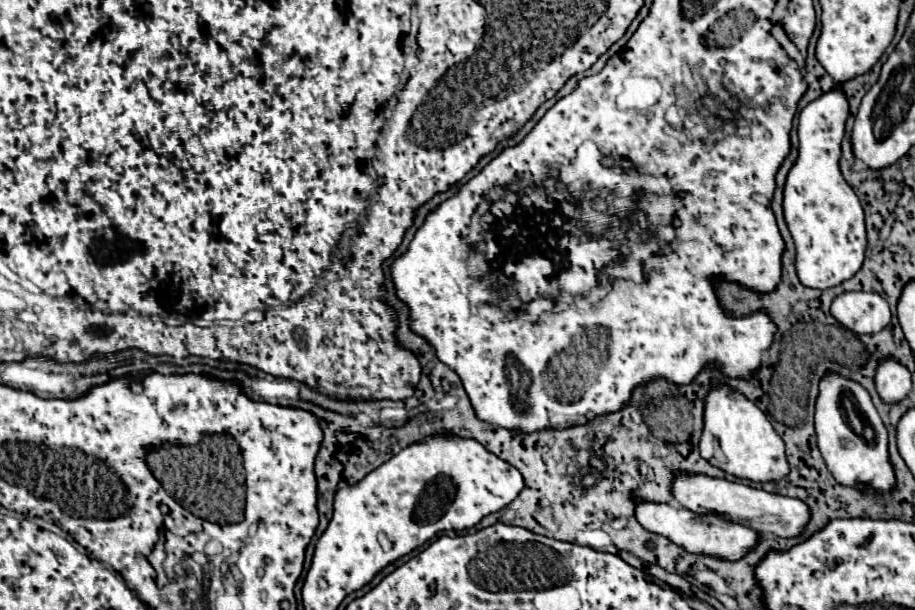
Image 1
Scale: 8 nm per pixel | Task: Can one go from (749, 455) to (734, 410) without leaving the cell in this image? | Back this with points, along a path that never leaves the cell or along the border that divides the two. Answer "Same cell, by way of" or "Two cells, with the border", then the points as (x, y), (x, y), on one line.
Same cell, by way of (732, 436)

